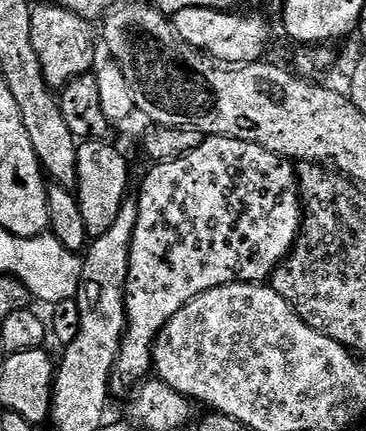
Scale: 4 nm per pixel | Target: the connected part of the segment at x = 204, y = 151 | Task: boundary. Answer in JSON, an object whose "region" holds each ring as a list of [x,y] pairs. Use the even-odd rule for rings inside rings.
{"region":[[[205,136],[204,142],[194,147],[194,151],[173,161],[153,164],[151,168],[136,201],[138,223],[130,243],[130,267],[124,296],[128,326],[124,329],[112,375],[113,390],[131,390],[153,372],[152,348],[156,346],[162,327],[166,327],[190,299],[223,285],[267,282],[300,234],[302,206],[298,169],[287,157],[279,157],[249,141]]]}

